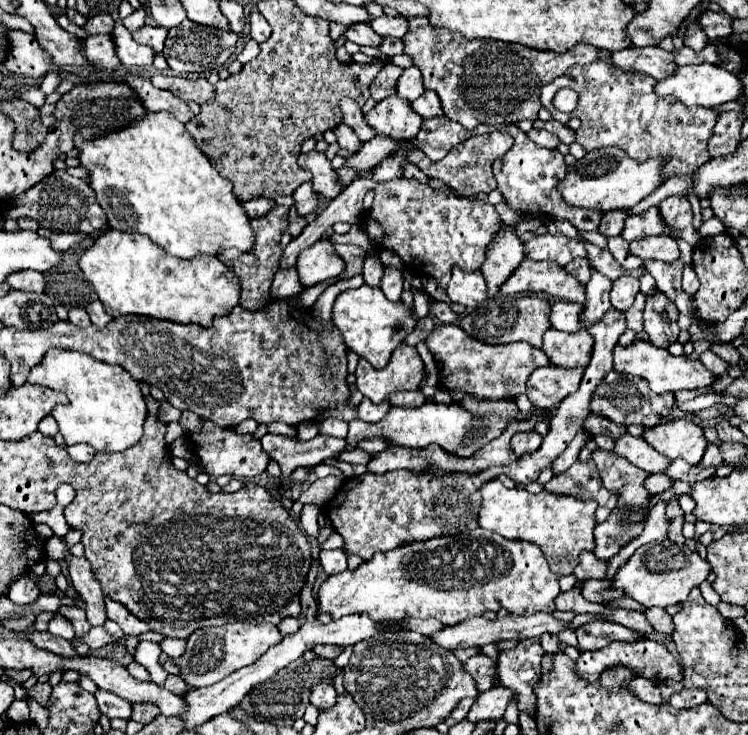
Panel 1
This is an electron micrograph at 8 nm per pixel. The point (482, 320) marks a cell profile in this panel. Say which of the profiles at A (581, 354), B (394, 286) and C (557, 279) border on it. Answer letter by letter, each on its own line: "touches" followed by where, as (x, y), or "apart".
A: touches (542, 336)
B: apart
C: touches (506, 295)

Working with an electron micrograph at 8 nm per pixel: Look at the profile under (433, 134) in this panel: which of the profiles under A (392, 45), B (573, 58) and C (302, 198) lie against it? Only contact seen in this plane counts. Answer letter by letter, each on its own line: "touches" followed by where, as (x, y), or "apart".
A: apart
B: touches (457, 121)
C: apart

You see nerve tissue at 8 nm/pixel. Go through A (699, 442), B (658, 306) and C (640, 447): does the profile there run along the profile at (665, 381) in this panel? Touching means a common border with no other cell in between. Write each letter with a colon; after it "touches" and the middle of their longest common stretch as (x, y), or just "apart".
A: apart
B: touches (656, 345)
C: apart

